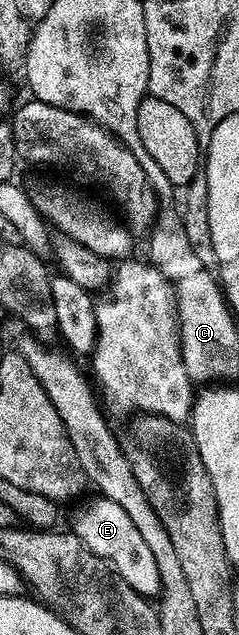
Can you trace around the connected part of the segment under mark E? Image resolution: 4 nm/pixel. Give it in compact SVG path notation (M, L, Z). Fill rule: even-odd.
M93 497L74 515L72 530L76 537L94 555L99 555L102 559L113 567L136 593L147 597L154 597L162 590L160 585L160 569L156 569L156 561L152 557L152 552L148 550L148 544L144 542L144 537L140 537L140 529L132 525L132 517L116 505L116 501Z

